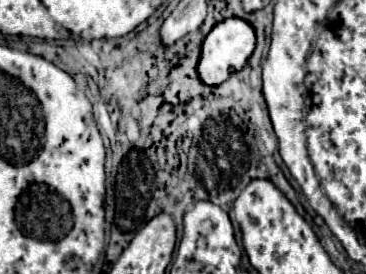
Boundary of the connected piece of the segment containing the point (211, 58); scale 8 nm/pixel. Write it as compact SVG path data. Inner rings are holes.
M233 17L233 19L225 19L225 21L217 23L211 29L211 33L207 35L207 39L203 41L201 57L197 63L199 79L205 85L221 85L225 79L229 79L233 73L237 73L239 69L245 67L253 49L255 49L255 31L247 21Z

